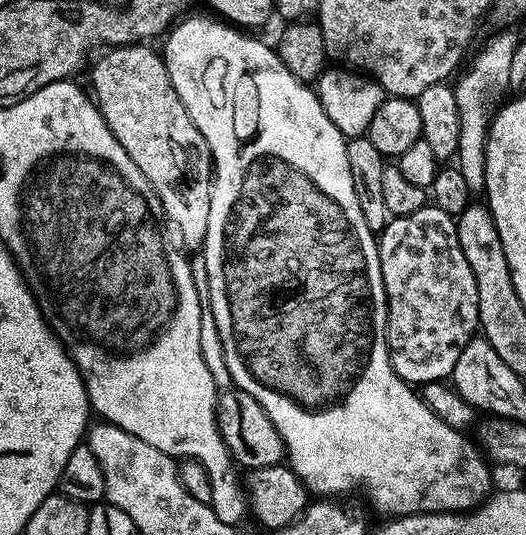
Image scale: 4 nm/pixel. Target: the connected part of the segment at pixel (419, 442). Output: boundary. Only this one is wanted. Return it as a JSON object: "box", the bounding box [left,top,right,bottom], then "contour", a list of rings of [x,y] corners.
{"box":[163,16,490,516],"contour":[[[185,16],[174,25],[164,39],[165,50],[163,49],[163,57],[165,59],[165,67],[171,76],[171,84],[175,84],[175,88],[179,92],[179,100],[183,100],[183,104],[187,108],[187,112],[191,116],[191,120],[195,124],[195,128],[199,128],[203,132],[203,136],[207,140],[209,150],[213,153],[213,191],[211,192],[211,212],[207,220],[207,236],[205,237],[205,245],[203,253],[207,264],[207,280],[210,286],[209,297],[207,299],[207,307],[214,313],[215,328],[218,329],[219,340],[222,342],[222,352],[225,353],[227,371],[232,378],[232,385],[236,389],[247,392],[247,396],[255,396],[255,400],[259,400],[259,404],[263,408],[263,412],[267,412],[267,416],[271,420],[271,424],[275,424],[275,428],[279,432],[279,436],[285,442],[285,453],[287,455],[287,464],[299,476],[299,480],[304,482],[305,489],[310,492],[322,490],[322,495],[333,496],[336,490],[357,490],[362,486],[365,494],[369,497],[368,505],[370,507],[378,506],[383,513],[389,514],[385,516],[404,516],[407,514],[419,514],[422,512],[433,512],[438,508],[444,508],[449,512],[461,512],[466,508],[476,508],[481,505],[482,501],[490,497],[489,490],[489,469],[490,463],[486,461],[480,449],[475,448],[471,441],[465,442],[465,434],[451,428],[443,420],[435,418],[427,409],[424,401],[419,400],[416,393],[409,394],[410,387],[402,383],[401,379],[396,377],[393,372],[393,365],[387,361],[387,307],[385,305],[385,289],[383,288],[383,272],[377,265],[377,243],[378,239],[367,228],[367,220],[361,218],[361,209],[359,208],[359,200],[353,192],[353,177],[351,176],[351,164],[345,160],[345,143],[347,138],[337,130],[335,124],[329,122],[329,118],[322,111],[321,101],[315,96],[312,89],[307,88],[306,83],[298,82],[295,76],[291,76],[287,72],[287,68],[281,64],[281,61],[275,57],[272,49],[265,50],[265,46],[261,42],[249,42],[248,33],[235,32],[234,27],[229,24],[220,24],[217,26],[218,19],[213,18],[189,18]]]}

